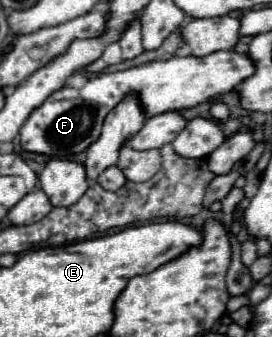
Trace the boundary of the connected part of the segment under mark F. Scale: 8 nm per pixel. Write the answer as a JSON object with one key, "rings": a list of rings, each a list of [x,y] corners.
{"rings":[[[217,51],[205,57],[171,57],[143,63],[127,71],[103,73],[95,79],[89,79],[85,87],[71,89],[63,87],[47,97],[47,101],[37,107],[21,129],[21,149],[49,155],[49,157],[69,157],[85,151],[101,135],[103,121],[107,113],[119,105],[127,95],[137,93],[141,109],[147,117],[161,115],[167,111],[179,111],[195,107],[199,103],[211,101],[213,97],[233,91],[243,79],[255,71],[247,55],[235,51]]]}

